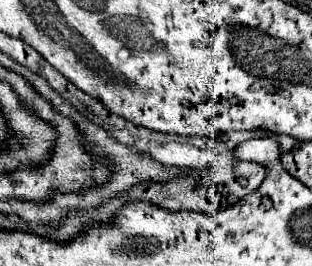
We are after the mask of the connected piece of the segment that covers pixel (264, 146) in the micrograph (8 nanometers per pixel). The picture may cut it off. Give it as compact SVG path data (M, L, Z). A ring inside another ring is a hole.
M253 138L249 139L247 141L244 141L237 145L237 147L234 149L233 152L235 162L241 162L241 161L256 161L257 163L260 163L267 167L269 176L269 166L281 166L280 164L280 157L281 157L281 151L279 144L277 144L276 141L274 141L271 138Z

